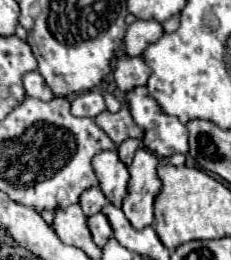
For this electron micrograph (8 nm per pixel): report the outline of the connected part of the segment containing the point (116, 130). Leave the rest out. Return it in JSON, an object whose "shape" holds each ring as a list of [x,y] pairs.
{"shape":[[[121,106],[117,114],[101,112],[95,118],[95,124],[113,140],[115,146],[119,146],[127,138],[141,138],[141,128],[133,122],[127,106]]]}

